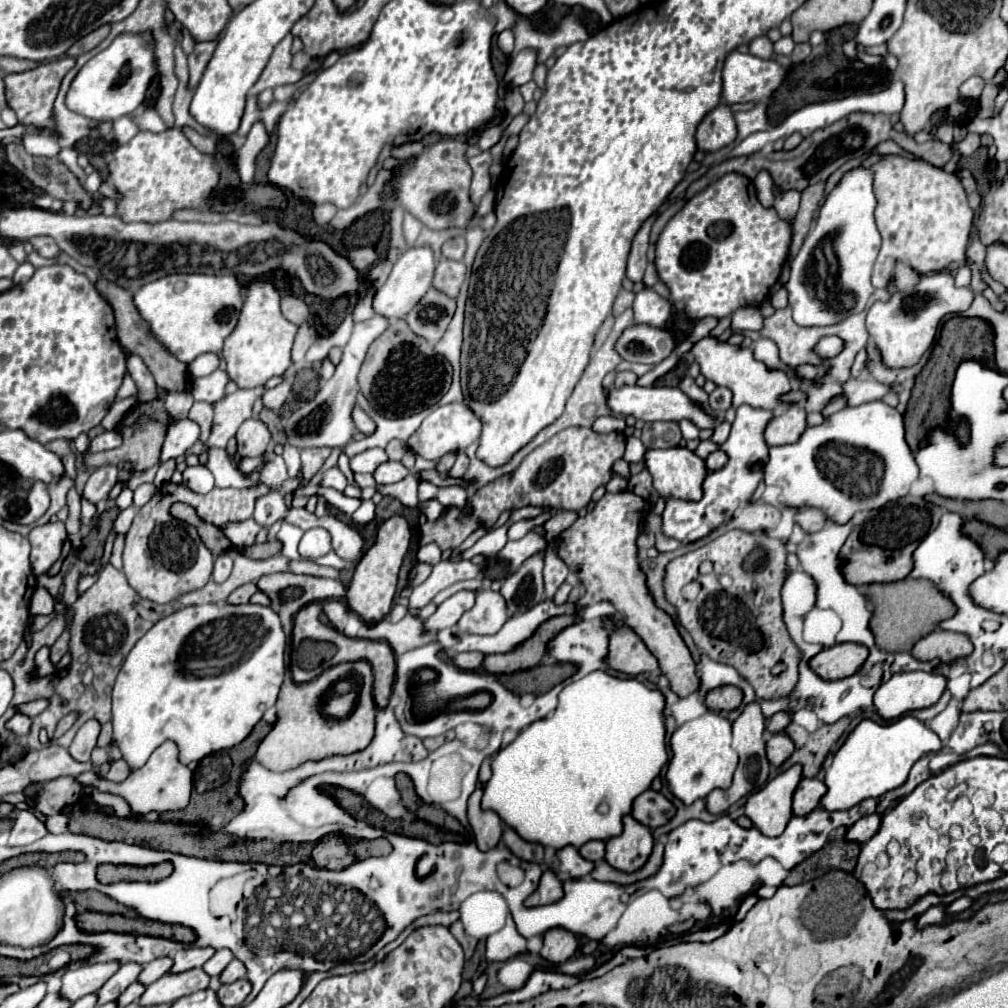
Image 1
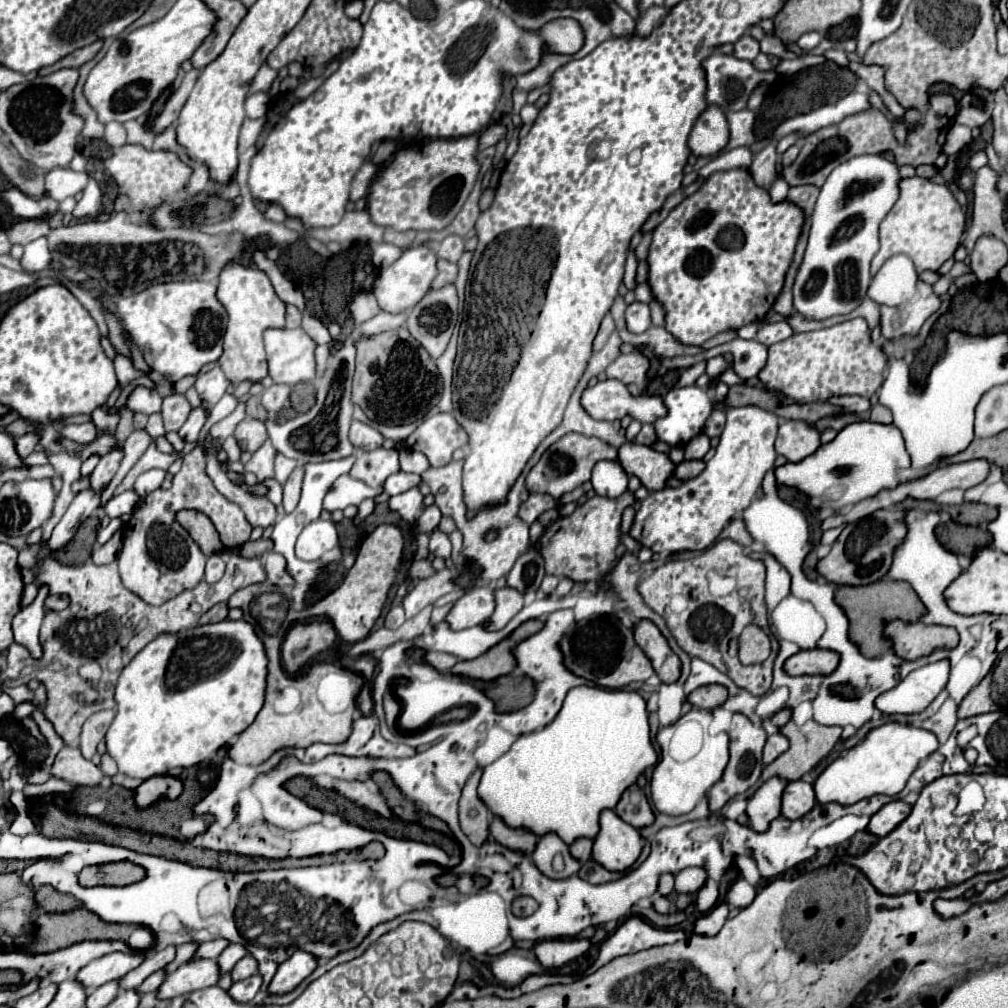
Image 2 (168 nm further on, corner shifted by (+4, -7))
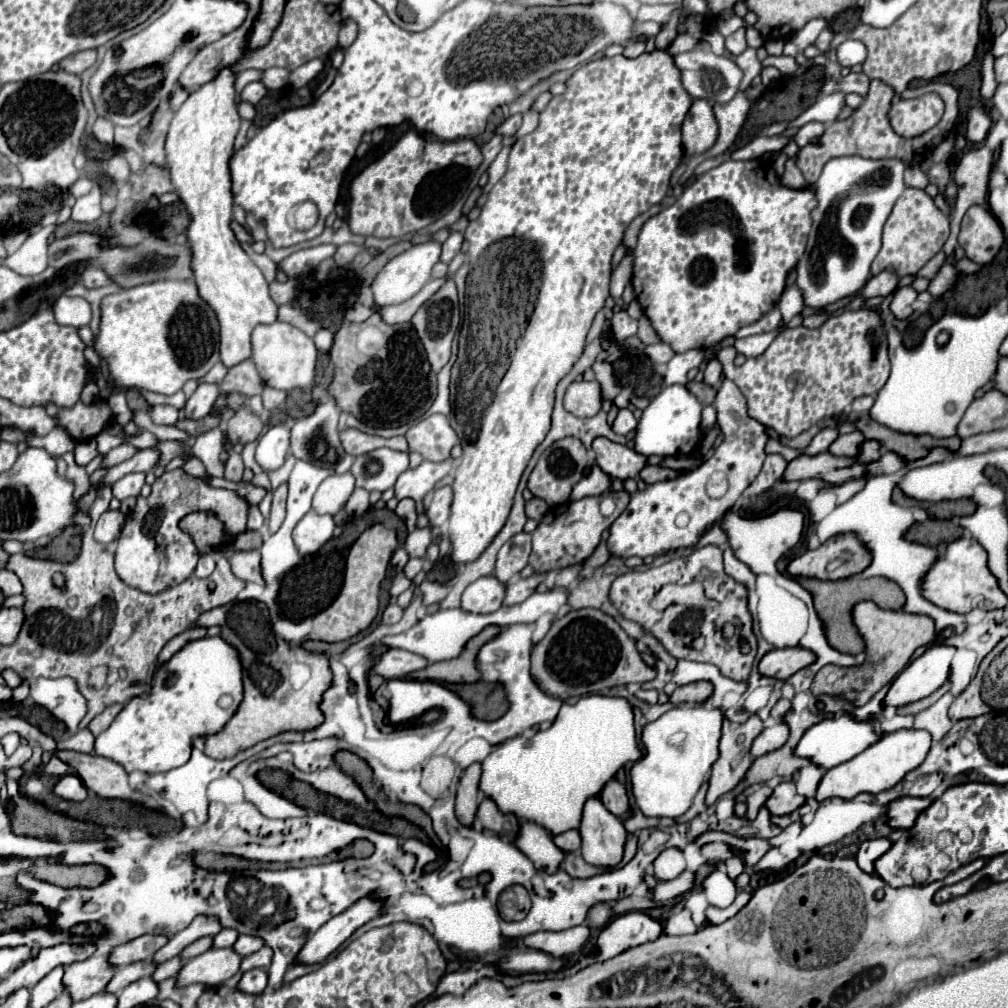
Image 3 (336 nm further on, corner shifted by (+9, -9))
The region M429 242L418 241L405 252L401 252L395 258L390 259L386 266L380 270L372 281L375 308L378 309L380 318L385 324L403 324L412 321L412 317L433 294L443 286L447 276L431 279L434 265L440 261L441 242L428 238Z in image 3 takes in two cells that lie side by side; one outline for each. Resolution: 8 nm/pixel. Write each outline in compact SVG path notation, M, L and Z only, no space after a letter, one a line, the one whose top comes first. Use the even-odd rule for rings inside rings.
M431 237L428 240L429 242L424 242L424 244L418 241L415 246L411 246L405 252L390 259L376 275L371 285L376 309L409 300L431 280L432 269L440 261L442 246L441 242L437 242Z
M447 276L438 279L431 279L419 292L414 294L409 300L400 304L393 304L378 308L380 318L385 324L403 324L412 321L412 317L433 294L446 282Z

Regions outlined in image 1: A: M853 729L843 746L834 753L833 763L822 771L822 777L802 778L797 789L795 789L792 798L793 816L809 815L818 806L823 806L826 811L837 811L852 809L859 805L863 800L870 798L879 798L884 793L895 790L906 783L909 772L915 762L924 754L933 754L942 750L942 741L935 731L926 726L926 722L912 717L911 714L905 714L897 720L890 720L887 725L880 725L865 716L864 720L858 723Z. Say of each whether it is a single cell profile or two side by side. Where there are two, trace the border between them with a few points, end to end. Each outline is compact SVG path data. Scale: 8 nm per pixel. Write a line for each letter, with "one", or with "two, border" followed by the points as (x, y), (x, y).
A: two, border (822, 776), (826, 790), (820, 798), (820, 805)

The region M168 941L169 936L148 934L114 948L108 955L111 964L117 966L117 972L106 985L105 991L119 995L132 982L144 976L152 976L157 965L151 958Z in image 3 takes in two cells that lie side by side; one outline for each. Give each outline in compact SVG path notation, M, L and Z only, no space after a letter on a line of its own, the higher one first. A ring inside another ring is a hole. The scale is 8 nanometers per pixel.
M148 934L126 941L109 953L109 960L114 966L126 966L132 962L151 959L160 948L169 941L169 936L163 934Z
M152 959L140 960L132 962L132 964L126 964L126 966L117 967L117 972L106 985L105 991L119 995L132 982L136 982L144 976L152 976L156 968L157 965Z

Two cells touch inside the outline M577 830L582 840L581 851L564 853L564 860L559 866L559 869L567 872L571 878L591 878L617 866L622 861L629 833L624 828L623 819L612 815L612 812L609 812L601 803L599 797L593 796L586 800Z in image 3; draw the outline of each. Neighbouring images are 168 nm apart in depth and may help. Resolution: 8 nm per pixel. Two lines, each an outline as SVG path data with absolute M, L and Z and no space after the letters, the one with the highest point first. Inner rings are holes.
M599 797L586 800L577 830L582 840L582 858L588 864L609 870L622 861L629 833L623 819L612 815Z
M581 851L564 853L559 869L567 872L571 878L591 878L604 871L602 867L592 866L584 861Z

